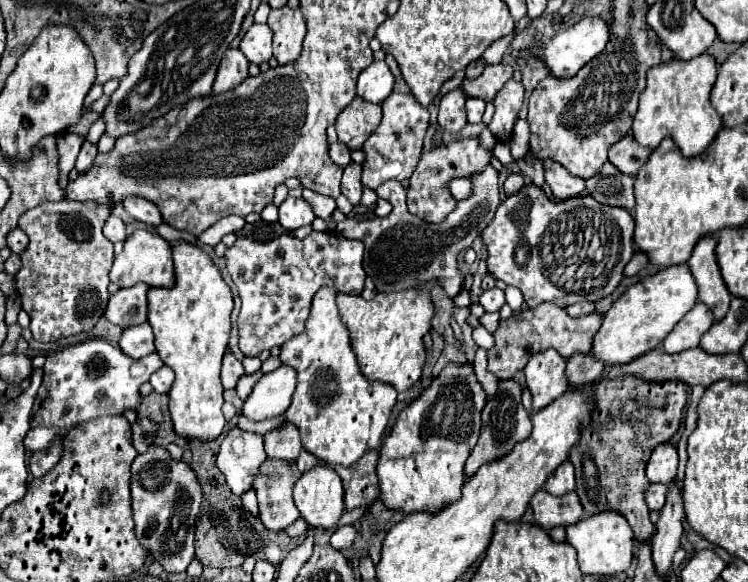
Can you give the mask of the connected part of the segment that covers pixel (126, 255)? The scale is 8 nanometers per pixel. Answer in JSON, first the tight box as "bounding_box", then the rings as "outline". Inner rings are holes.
{"bounding_box":[111,229,175,287],"outline":[[[139,229],[131,233],[125,239],[125,247],[119,255],[115,255],[113,267],[111,267],[111,283],[119,287],[133,287],[135,283],[147,283],[149,287],[173,287],[175,285],[175,267],[173,267],[173,253],[171,245],[159,237],[153,235],[145,229]]]}

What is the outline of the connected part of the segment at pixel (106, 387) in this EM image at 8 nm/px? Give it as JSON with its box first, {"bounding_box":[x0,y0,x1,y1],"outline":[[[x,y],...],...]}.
{"bounding_box":[25,339,163,451],"outline":[[[89,339],[79,345],[51,351],[43,367],[43,383],[35,397],[35,405],[29,419],[29,433],[25,447],[29,451],[41,451],[51,445],[51,439],[59,433],[67,433],[83,421],[97,419],[103,415],[123,415],[125,409],[137,411],[139,407],[139,385],[149,381],[151,373],[163,365],[157,353],[143,359],[131,359],[123,355],[119,345]]]}

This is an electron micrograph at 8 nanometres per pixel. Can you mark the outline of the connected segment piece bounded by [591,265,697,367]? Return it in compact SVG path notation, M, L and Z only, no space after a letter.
M685 265L661 269L659 273L645 277L637 285L629 287L603 315L601 329L593 337L591 355L605 365L625 365L631 359L661 345L665 335L681 321L681 317L697 303L695 279Z

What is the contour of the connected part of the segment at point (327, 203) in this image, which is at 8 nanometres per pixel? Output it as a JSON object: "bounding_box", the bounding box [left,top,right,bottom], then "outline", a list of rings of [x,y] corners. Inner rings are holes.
{"bounding_box":[303,189,337,231],"outline":[[[303,189],[303,193],[307,193],[307,201],[311,203],[315,215],[321,217],[321,219],[327,223],[329,231],[335,231],[335,227],[337,227],[337,223],[333,221],[333,213],[335,213],[335,209],[337,209],[335,199],[323,197],[323,195],[319,195],[319,193],[315,193],[315,191],[309,191],[309,189]]]}

